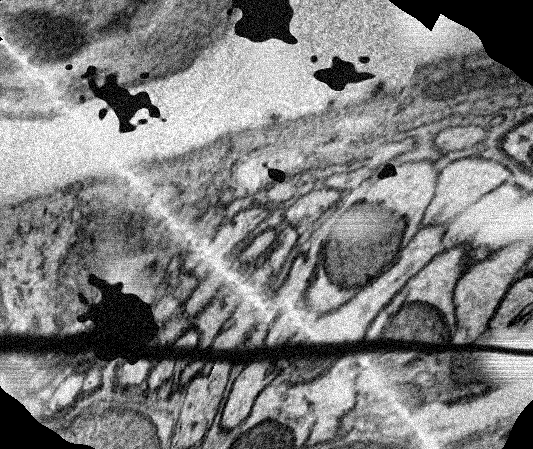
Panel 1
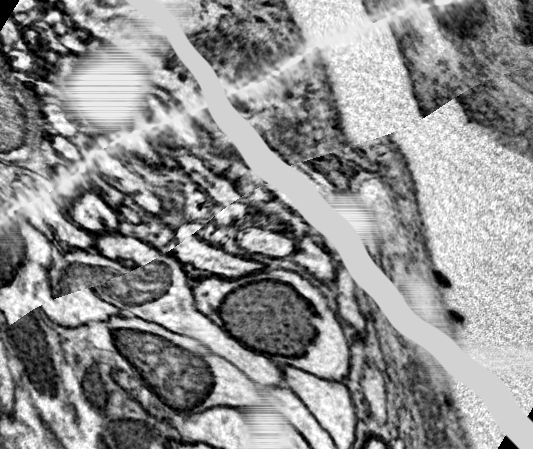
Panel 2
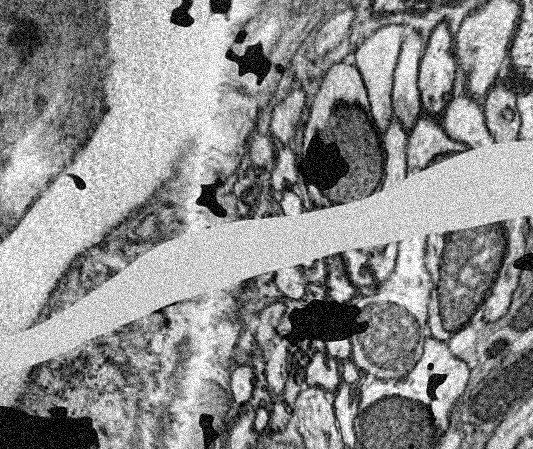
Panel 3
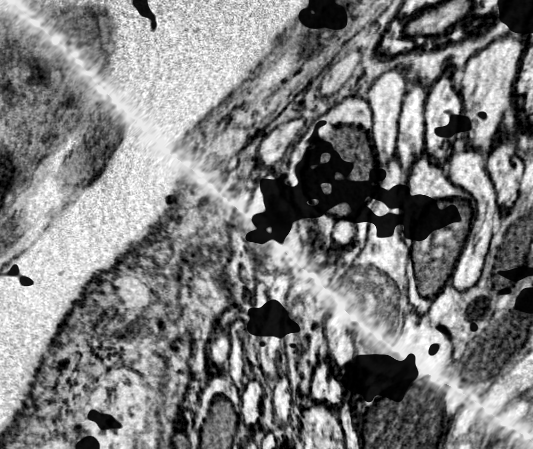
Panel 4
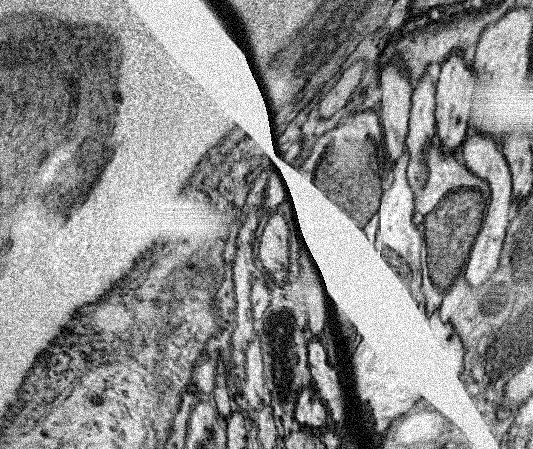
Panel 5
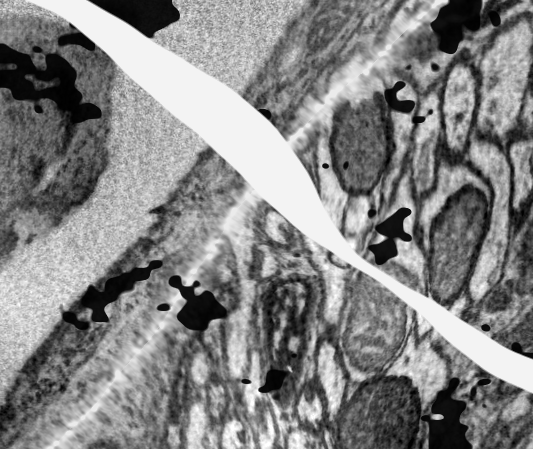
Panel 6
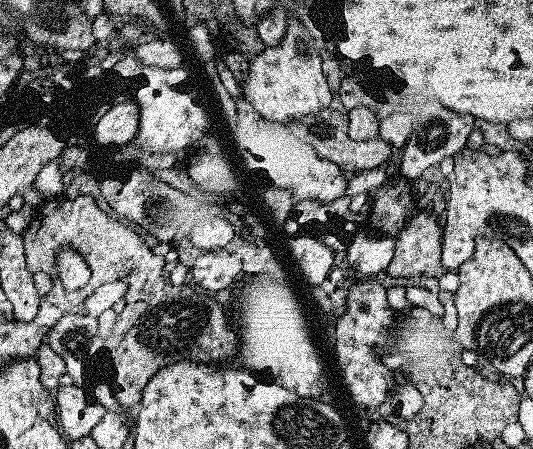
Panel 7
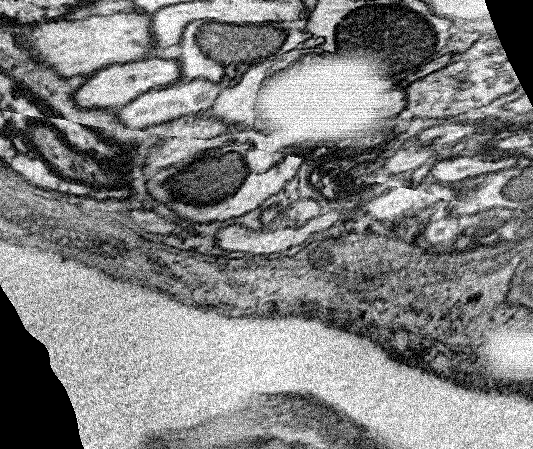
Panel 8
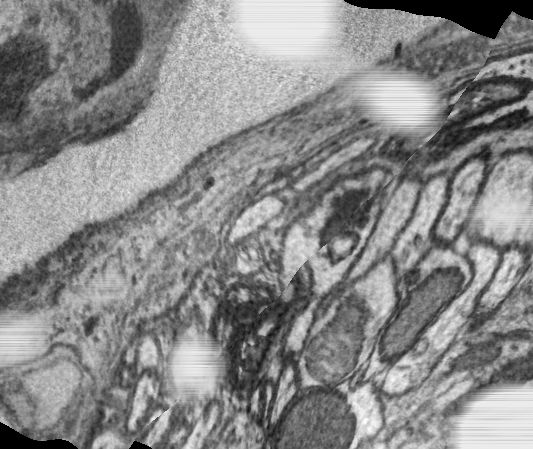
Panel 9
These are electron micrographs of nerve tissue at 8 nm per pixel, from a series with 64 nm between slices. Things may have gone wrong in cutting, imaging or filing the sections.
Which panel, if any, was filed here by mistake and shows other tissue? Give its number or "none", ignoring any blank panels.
7

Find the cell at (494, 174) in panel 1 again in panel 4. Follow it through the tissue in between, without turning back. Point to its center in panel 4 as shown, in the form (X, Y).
(386, 95)

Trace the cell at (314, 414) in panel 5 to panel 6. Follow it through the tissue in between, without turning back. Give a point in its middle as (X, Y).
(311, 409)

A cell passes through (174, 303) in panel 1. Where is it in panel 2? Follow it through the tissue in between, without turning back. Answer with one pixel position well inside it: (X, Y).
(182, 131)

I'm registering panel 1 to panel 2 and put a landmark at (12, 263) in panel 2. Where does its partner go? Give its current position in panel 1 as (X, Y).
(278, 426)

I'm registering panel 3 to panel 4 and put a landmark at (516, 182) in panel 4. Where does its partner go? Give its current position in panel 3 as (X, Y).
(512, 135)

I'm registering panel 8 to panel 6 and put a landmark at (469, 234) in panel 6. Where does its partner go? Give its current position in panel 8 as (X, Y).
(223, 31)

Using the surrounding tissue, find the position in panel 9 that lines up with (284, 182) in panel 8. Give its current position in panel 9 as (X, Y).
(282, 278)

